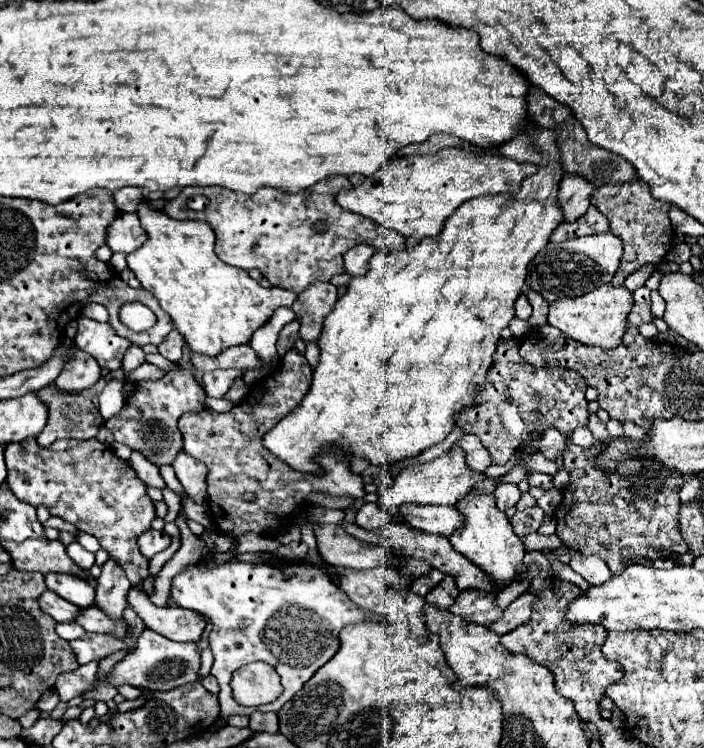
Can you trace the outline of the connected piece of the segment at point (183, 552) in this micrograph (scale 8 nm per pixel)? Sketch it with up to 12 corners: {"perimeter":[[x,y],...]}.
{"perimeter":[[184,506],[176,518],[182,546],[162,566],[148,598],[166,606],[172,578],[208,554],[204,542],[188,528]]}

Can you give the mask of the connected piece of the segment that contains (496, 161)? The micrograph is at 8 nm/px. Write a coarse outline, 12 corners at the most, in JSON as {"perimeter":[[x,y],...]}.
{"perimeter":[[444,148],[386,162],[344,210],[434,238],[466,200],[516,194],[538,170]]}

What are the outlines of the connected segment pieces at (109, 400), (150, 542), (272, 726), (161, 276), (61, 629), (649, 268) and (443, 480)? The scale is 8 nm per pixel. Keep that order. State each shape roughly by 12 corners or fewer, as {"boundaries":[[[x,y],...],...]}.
{"boundaries":[[[106,382],[98,406],[104,420],[124,406],[124,384]],[[148,530],[138,536],[144,558],[166,550],[170,536]],[[254,712],[250,728],[254,732],[278,732],[274,712]],[[142,202],[128,268],[192,352],[248,344],[294,292]],[[56,624],[56,632],[64,640],[84,634],[80,624]],[[646,264],[630,274],[624,286],[634,292],[644,286],[656,266]],[[454,444],[400,470],[378,505],[456,504],[486,476]]]}

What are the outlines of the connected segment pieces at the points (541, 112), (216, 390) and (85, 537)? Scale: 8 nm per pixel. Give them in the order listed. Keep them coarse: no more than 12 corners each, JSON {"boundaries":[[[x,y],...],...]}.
{"boundaries":[[[534,86],[528,112],[554,130],[564,174],[596,188],[638,180],[626,158],[590,144],[582,124]],[[216,370],[202,374],[208,396],[222,398],[242,372]],[[78,532],[77,542],[86,550],[96,553],[101,548],[97,538]]]}

